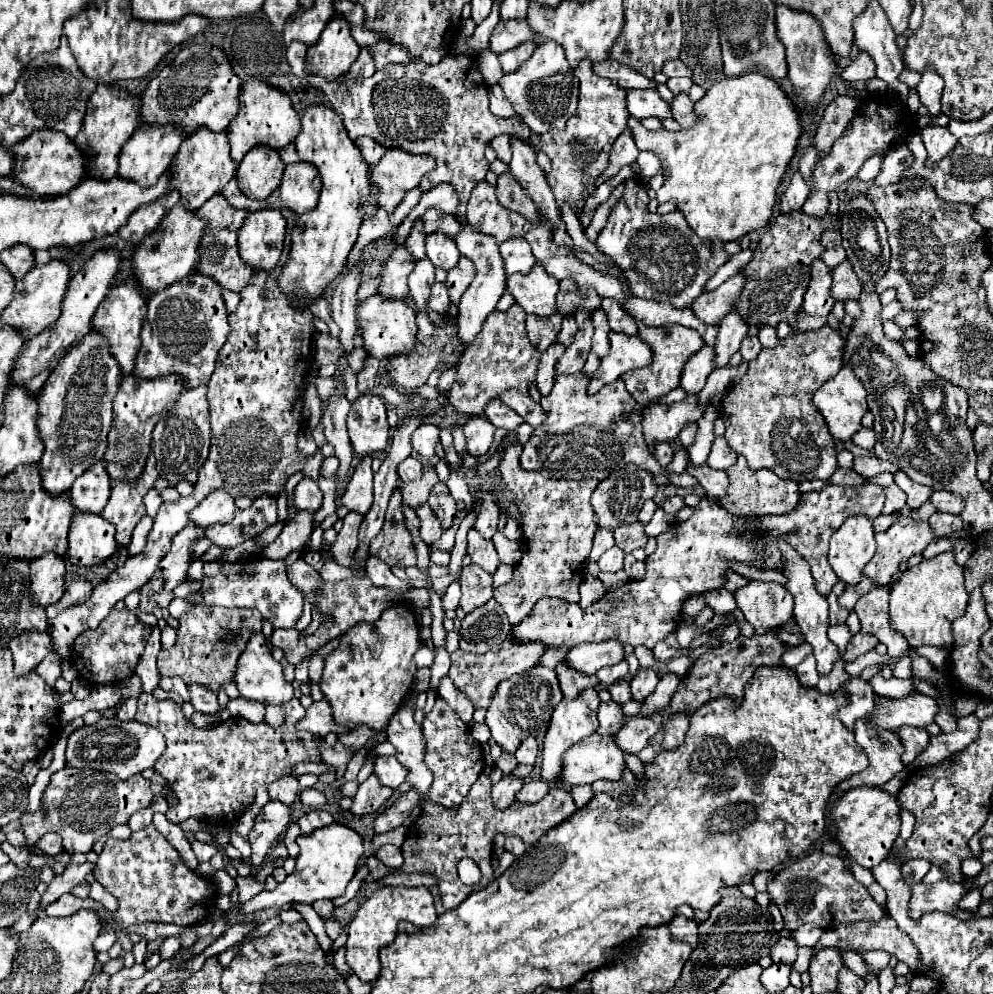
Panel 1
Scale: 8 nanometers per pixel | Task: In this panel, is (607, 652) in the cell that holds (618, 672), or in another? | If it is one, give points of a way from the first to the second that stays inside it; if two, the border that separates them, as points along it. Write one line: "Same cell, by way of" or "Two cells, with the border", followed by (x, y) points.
Two cells, with the border (596, 675), (596, 672), (598, 672), (598, 670), (601, 670), (602, 668), (614, 666), (614, 664), (619, 664), (620, 662), (625, 661)

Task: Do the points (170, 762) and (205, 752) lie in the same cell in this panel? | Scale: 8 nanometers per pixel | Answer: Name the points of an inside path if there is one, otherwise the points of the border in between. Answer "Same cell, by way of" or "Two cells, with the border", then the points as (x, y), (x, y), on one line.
Same cell, by way of (177, 763), (179, 751)

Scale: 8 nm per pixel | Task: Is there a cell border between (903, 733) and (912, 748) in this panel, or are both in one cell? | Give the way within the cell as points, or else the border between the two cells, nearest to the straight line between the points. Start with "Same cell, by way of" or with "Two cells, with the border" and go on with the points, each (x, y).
Same cell, by way of (911, 740)

